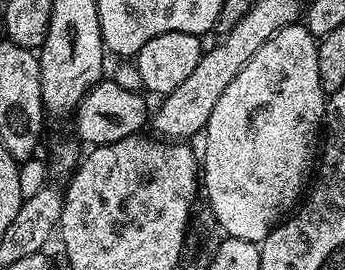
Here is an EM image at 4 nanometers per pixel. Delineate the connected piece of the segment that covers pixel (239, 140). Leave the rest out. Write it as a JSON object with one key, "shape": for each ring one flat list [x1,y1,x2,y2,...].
{"shape":[[303,24,288,25,282,31,278,31,269,41,262,43,262,47,258,47,258,51,254,51,250,63,246,63,246,67,242,67,242,71,238,71,238,75,234,75,230,87,226,87,226,91,222,91,222,96,219,97,218,103,214,106,214,111,210,111,208,125,202,134,202,140,204,140,202,189,203,192,208,192,207,208,215,215,217,223,227,236,257,243,263,242,264,238,293,212,294,206,301,200,302,194,313,176,314,166,318,161,318,138,322,133,322,122,326,108,326,94,320,88,320,80,318,79,317,44,317,38,313,37,312,32,305,29]]}

